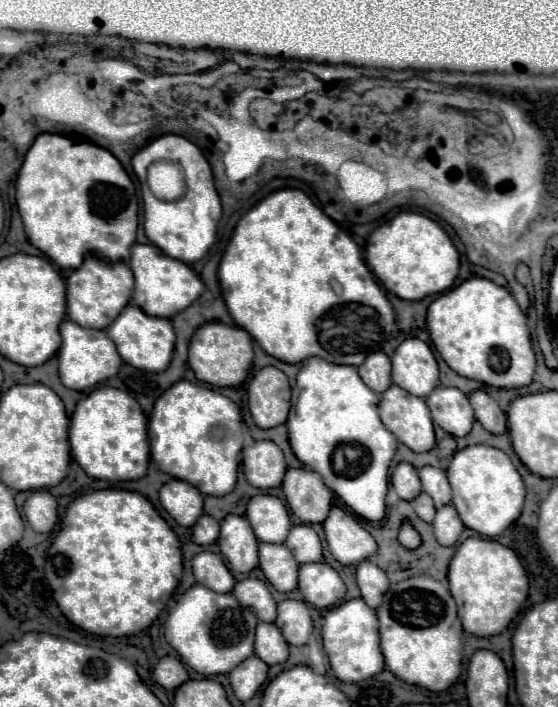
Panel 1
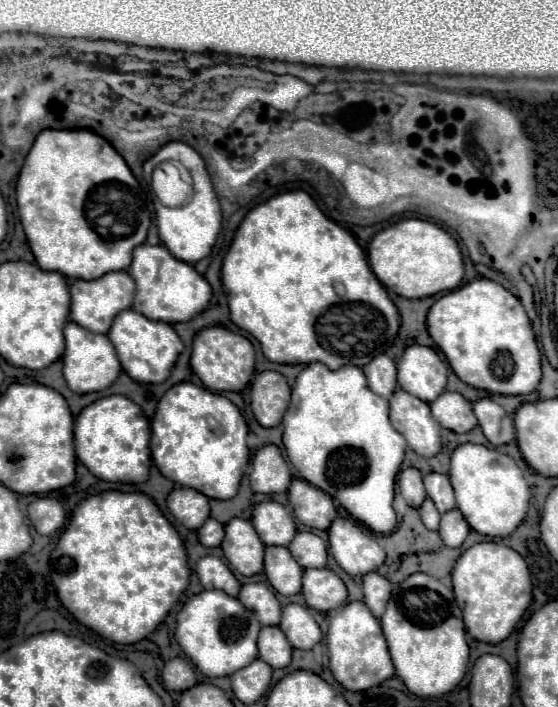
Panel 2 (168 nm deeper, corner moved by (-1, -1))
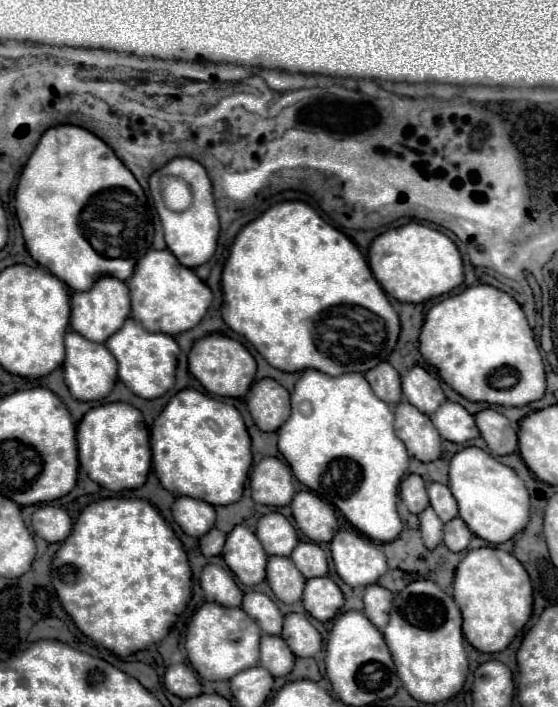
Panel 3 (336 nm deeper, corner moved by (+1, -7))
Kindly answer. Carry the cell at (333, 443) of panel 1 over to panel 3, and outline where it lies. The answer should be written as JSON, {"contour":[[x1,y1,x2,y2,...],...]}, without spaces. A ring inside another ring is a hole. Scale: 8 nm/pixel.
{"contour":[[305,370,291,392,291,416,277,434,279,452,301,484,341,510,371,540,393,542,399,536,403,524,397,514,397,488,409,454,395,436,391,406,373,394,363,374,329,378,319,370]]}

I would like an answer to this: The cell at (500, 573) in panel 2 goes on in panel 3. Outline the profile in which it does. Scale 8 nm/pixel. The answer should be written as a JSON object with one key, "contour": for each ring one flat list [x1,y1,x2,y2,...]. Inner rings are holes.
{"contour":[[489,546,467,552,455,572,453,600,461,608,463,634,469,644,489,654,505,650,531,618,531,594,529,574,513,554]]}

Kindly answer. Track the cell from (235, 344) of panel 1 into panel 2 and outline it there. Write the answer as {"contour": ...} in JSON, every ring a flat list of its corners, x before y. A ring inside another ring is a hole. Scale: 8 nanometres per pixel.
{"contour":[[209,326,201,330,193,340,191,368,201,378,201,382,213,392,241,392,253,376,253,366,255,366,253,344,245,336,235,334,223,326]]}

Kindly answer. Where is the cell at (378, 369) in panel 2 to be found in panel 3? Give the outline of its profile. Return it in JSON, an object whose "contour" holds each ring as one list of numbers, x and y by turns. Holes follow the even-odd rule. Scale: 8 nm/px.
{"contour":[[389,362,377,364,373,370,365,372,371,390,387,404,397,404,401,400,401,380,397,370]]}

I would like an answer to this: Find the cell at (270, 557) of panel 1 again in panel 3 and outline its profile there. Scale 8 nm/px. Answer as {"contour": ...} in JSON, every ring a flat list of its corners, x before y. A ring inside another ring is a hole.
{"contour":[[269,556,267,582,273,594,285,604,293,604,303,596,305,576,285,556]]}

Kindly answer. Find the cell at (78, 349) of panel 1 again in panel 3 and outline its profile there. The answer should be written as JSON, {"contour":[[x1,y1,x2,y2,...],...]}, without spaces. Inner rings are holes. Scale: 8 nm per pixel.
{"contour":[[71,330,65,336,65,348,67,348,67,358,63,362,63,372,65,372,65,384,71,396,85,402,103,400,105,396,109,396,117,380,117,360,113,358,113,354,109,354,105,344,89,342,87,338,81,338,81,334]]}

